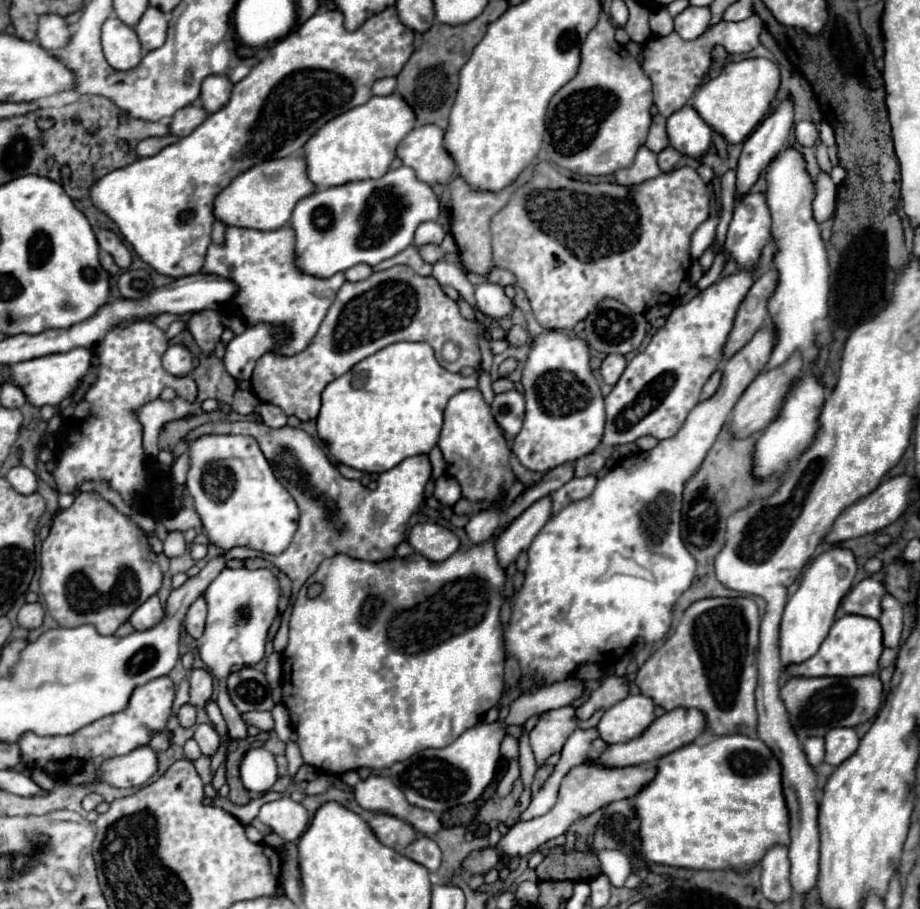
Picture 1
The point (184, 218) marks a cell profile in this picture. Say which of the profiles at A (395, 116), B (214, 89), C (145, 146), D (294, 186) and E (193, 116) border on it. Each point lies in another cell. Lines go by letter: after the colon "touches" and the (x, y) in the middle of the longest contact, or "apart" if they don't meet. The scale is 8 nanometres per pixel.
A: touches (333, 118)
B: touches (227, 101)
C: touches (160, 150)
D: touches (241, 173)
E: touches (194, 128)

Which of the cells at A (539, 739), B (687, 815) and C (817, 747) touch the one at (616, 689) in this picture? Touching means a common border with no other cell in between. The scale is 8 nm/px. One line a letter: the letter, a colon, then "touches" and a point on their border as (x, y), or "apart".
A: touches (576, 715)
B: apart
C: apart

